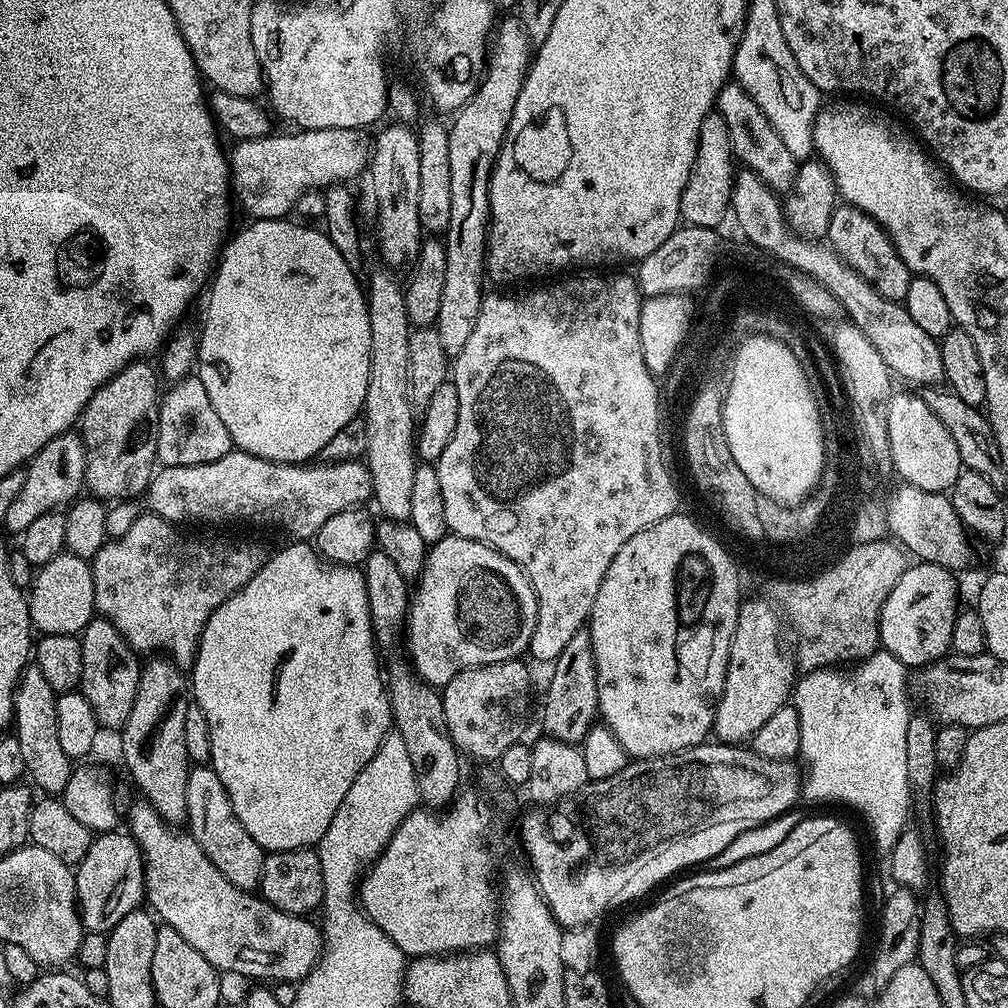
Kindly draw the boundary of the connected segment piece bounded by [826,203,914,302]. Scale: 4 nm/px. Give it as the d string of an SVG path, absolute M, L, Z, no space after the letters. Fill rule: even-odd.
M841 203L832 211L826 240L846 262L846 266L862 274L862 278L866 278L866 282L870 282L870 286L874 286L878 294L903 302L914 274L904 265L898 250L892 245L891 238L873 216L867 216L863 210L853 208L851 204Z

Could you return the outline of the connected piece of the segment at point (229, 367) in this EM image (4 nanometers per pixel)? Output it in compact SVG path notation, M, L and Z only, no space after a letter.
M253 219L249 228L244 228L236 237L223 245L210 280L208 305L204 308L204 325L198 328L198 375L210 402L214 405L222 426L230 434L233 445L243 452L258 458L276 460L280 464L299 464L319 457L322 446L346 426L355 416L361 415L366 386L370 382L370 318L365 289L356 281L357 273L348 265L346 258L338 254L334 242L330 242L327 232L319 227L307 228L304 224L291 224L291 219L277 220Z

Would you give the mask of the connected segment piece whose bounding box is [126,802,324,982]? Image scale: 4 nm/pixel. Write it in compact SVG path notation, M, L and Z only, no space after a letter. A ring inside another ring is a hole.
M139 802L128 812L127 831L136 839L136 845L140 847L140 852L144 856L144 894L147 903L150 905L151 911L163 923L169 924L174 930L178 930L178 934L182 934L182 938L186 938L186 942L190 942L190 946L194 946L194 950L198 950L198 954L202 954L202 958L206 958L206 962L210 962L215 966L217 972L224 973L234 971L237 974L242 974L248 977L252 982L279 982L291 981L299 982L305 980L310 974L310 970L315 968L320 961L320 953L324 951L324 937L321 929L316 928L311 924L311 919L303 916L292 916L289 912L278 910L270 902L266 902L264 897L257 894L255 891L243 892L238 886L234 886L234 882L230 882L220 873L218 866L214 866L214 862L210 862L210 858L206 858L206 854L202 850L202 846L198 846L198 842L192 837L191 831L181 830L179 827L168 824L158 814L158 810L154 810L154 806L147 802Z

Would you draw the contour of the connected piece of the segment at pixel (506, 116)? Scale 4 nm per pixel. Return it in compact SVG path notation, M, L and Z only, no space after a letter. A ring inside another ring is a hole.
M519 19L503 20L495 25L484 76L473 96L451 117L448 130L450 222L448 231L442 236L446 250L446 278L442 285L442 303L434 327L438 339L442 341L442 350L449 358L454 358L460 353L462 346L466 346L474 330L474 322L478 322L480 307L486 295L484 284L486 285L490 208L488 183L504 135L510 126L510 118L514 114L514 102L518 102L518 94L522 94L532 56L528 35Z

